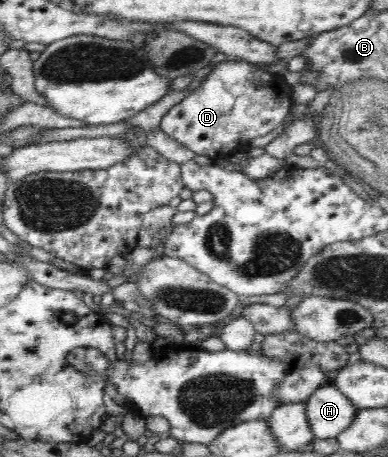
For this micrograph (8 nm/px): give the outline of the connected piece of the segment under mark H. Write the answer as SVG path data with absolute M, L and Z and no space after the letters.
M333 385L316 389L305 401L306 416L318 439L337 438L354 423L358 410L347 396Z

